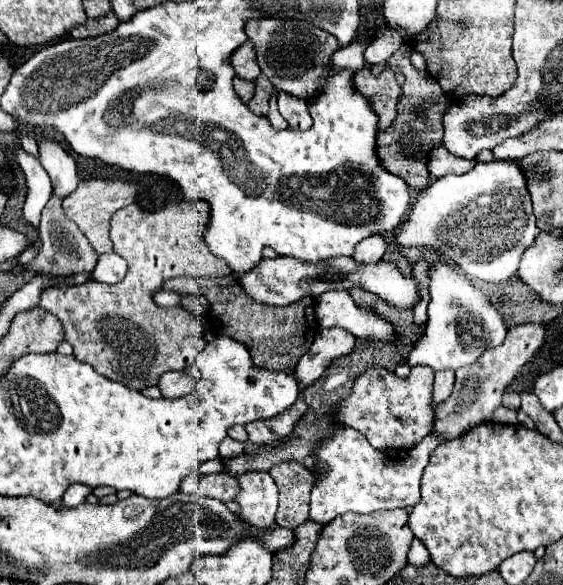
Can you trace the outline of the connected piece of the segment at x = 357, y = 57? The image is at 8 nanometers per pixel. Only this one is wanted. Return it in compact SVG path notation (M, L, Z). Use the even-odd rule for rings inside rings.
M362 36L362 38L354 40L350 46L338 48L338 50L332 54L332 60L330 60L332 70L328 72L328 76L334 74L334 72L338 72L340 68L360 70L362 66L366 66L366 62L364 62L364 50L366 50L368 44L370 44L370 38Z

